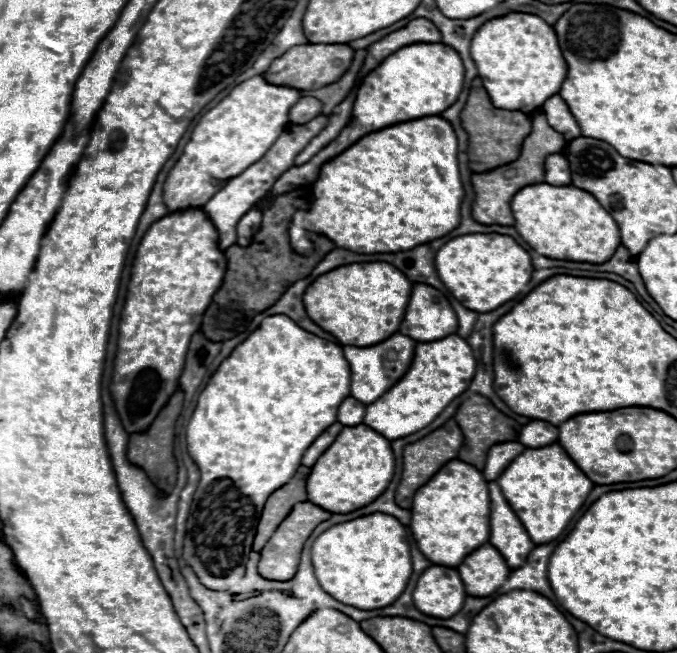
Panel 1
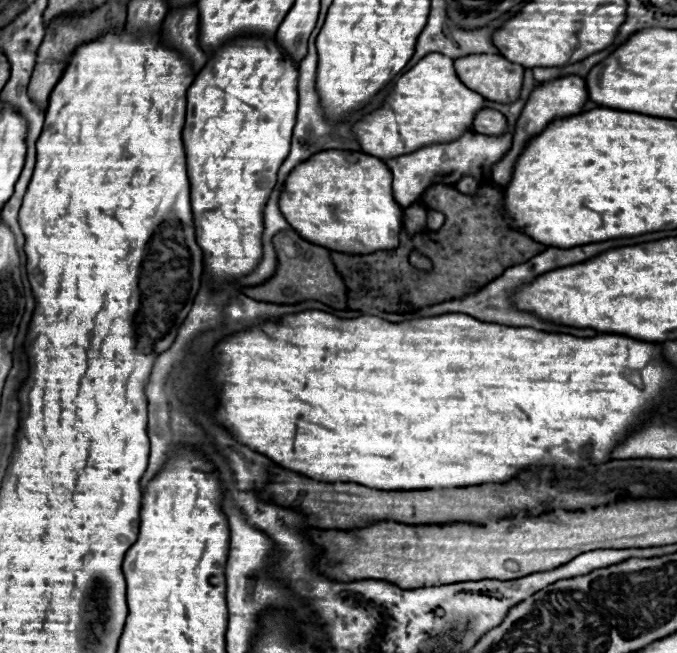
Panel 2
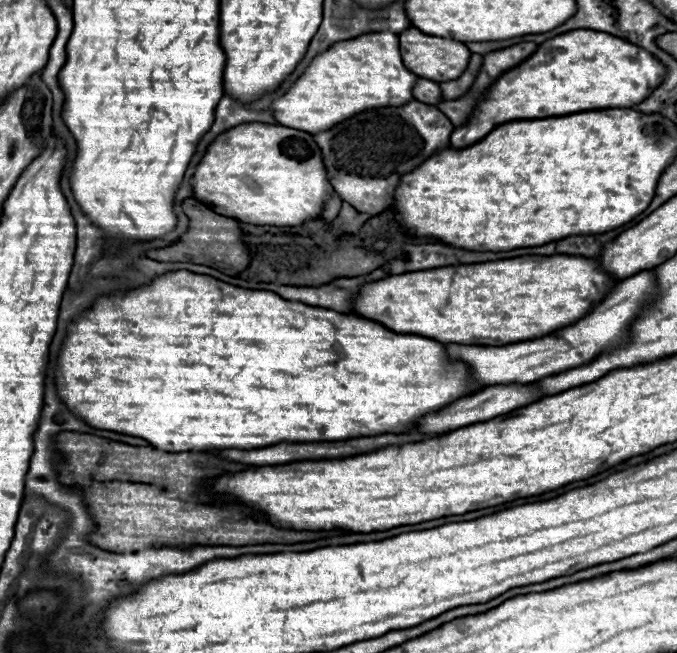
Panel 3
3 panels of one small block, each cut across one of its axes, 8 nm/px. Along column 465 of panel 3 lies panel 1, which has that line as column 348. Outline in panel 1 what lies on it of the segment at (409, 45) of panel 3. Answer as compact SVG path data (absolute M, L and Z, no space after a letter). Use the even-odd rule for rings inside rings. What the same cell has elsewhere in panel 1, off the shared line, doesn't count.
M304 44L294 46L292 50L288 50L288 54L276 58L264 72L264 76L272 84L294 86L300 90L318 90L322 86L338 82L344 76L344 72L352 66L352 60L354 50L348 44Z

